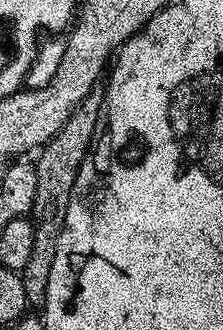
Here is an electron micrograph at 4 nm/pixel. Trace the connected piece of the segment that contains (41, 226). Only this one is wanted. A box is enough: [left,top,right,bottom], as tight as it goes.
[21,84,103,307]

